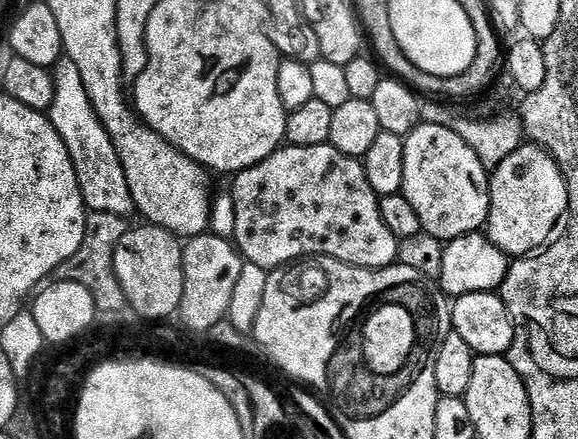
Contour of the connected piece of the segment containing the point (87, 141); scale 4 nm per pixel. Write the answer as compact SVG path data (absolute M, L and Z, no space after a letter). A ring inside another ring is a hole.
M63 57L54 64L52 74L54 100L50 106L48 118L56 129L56 133L60 133L72 157L72 165L76 169L76 181L80 185L83 201L86 202L90 211L129 216L135 210L135 206L132 193L128 189L128 177L124 177L124 165L120 165L116 145L112 145L112 137L104 129L84 89L80 69L76 69L76 65L72 65L70 59Z

